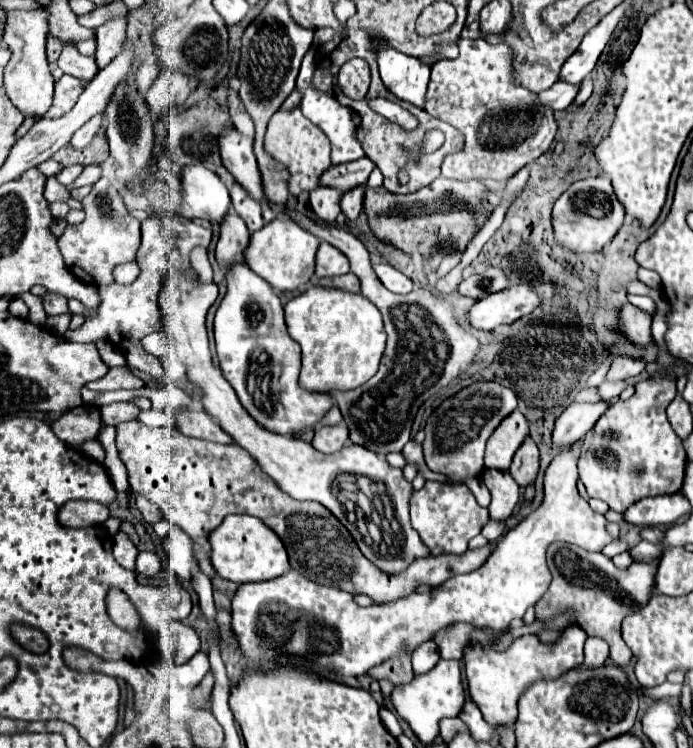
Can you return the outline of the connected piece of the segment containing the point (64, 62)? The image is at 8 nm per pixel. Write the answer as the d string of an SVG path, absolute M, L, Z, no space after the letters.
M62 46L62 54L58 58L58 68L64 70L64 74L72 74L82 80L92 80L98 74L98 66L92 56L82 56L76 46Z

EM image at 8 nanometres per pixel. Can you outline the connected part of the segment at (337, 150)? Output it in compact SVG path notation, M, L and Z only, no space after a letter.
M310 50L304 60L302 60L302 68L300 68L300 74L298 74L298 80L296 80L296 86L298 90L302 92L302 104L300 104L300 110L302 114L312 122L316 124L332 142L332 164L344 164L344 162L352 162L352 160L358 160L364 156L364 150L356 138L356 124L350 116L350 110L340 106L336 98L332 98L330 94L324 94L320 90L316 90L312 84L310 84L310 78L314 74L314 52Z

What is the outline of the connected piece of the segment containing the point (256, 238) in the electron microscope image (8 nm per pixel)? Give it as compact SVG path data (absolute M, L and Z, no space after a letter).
M276 218L264 228L250 234L250 242L244 250L246 266L264 278L276 292L298 290L300 286L308 284L314 274L314 256L318 250L318 238L298 226L290 218Z

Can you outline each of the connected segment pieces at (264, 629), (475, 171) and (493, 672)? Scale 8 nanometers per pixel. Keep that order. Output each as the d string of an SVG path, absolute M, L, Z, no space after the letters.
M574 442L570 448L564 448L560 454L554 456L554 460L550 462L550 466L546 468L546 474L544 474L544 500L542 500L542 504L540 504L536 510L532 510L522 522L518 522L512 530L508 530L508 532L498 540L498 544L494 546L492 554L488 556L488 560L486 560L478 570L474 570L474 572L470 572L470 574L462 574L462 576L452 576L452 578L446 580L444 584L432 588L430 594L418 594L418 592L414 592L414 594L410 594L408 598L396 600L396 602L392 602L392 604L380 604L380 606L378 606L378 604L372 604L372 606L368 606L368 608L362 608L362 606L358 606L358 604L354 602L354 596L352 596L352 594L348 594L348 592L344 592L344 590L338 590L338 588L326 588L326 586L314 584L312 580L304 578L304 576L302 576L300 572L296 572L296 570L290 570L290 572L286 572L284 576L280 576L280 578L276 578L276 580L254 582L254 584L242 584L242 586L238 588L238 592L236 592L236 596L232 598L232 628L234 628L234 632L236 632L236 638L238 638L238 642L240 642L242 652L244 652L246 658L248 658L248 668L252 668L252 670L268 670L268 668L270 668L270 662L274 662L274 660L280 660L280 658L284 658L284 656L298 656L298 658L304 658L304 662L306 662L312 670L316 670L318 674L322 674L322 676L330 676L330 672L342 674L342 676L362 676L362 674L366 674L372 666L380 664L380 662L386 660L386 658L398 656L398 654L402 654L404 650L406 650L406 652L412 652L420 642L432 640L434 632L438 632L438 630L444 628L444 626L456 624L456 622L470 622L470 624L476 624L476 626L490 626L490 628L496 628L496 630L506 630L512 618L522 618L524 612L526 612L526 608L528 608L528 606L534 606L534 604L544 596L544 592L548 590L550 572L548 572L548 566L546 566L546 548L548 548L552 542L556 542L556 540L560 540L560 542L572 542L572 544L576 544L576 546L580 546L580 548L584 548L584 550L588 550L588 552L602 552L602 548L614 540L614 538L608 534L608 530L606 530L606 524L608 524L606 518L604 518L602 514L596 514L596 512L588 506L588 502L578 494L578 488L576 488L576 482L578 482L576 464L578 464L578 458L580 458L580 448L582 448L582 442Z
M460 38L458 47L456 60L431 66L426 90L424 110L466 136L464 150L448 156L448 172L442 172L442 176L454 180L508 180L550 148L556 136L556 120L552 112L534 114L536 94L514 84L514 56L506 43L492 45L486 40Z
M568 628L554 644L542 644L534 634L520 636L512 642L512 646L504 652L492 650L492 644L498 638L488 636L484 632L474 632L470 644L464 648L464 664L466 664L466 680L468 694L472 702L480 708L486 722L494 728L512 726L518 716L518 698L520 694L538 680L552 680L582 664L584 660L584 640L586 632L580 628Z

